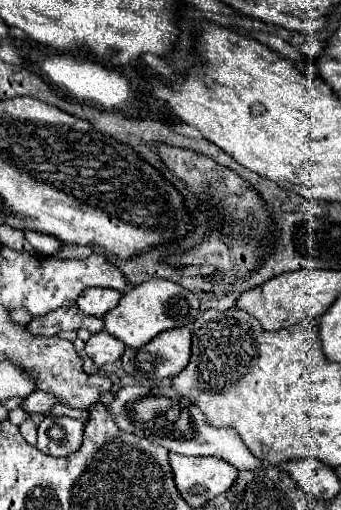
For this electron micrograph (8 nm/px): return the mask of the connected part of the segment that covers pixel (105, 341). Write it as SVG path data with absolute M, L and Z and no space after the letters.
M102 330L102 332L90 336L90 340L86 342L86 354L94 364L102 366L108 362L116 362L124 354L124 346L122 346L122 342L118 342L118 338L110 336L110 334L106 334L106 330Z

